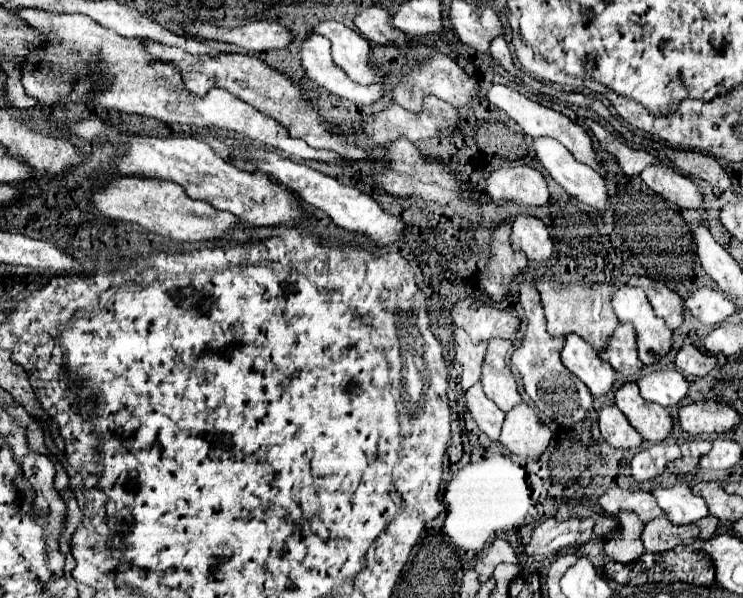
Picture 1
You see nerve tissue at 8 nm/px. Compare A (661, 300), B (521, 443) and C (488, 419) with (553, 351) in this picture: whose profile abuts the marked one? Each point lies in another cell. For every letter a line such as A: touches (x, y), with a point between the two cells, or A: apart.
A: apart
B: touches (536, 410)
C: apart

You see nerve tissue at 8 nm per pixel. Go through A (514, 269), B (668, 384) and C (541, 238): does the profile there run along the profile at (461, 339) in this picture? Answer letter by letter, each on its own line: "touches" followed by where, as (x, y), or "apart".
A: apart
B: apart
C: apart

